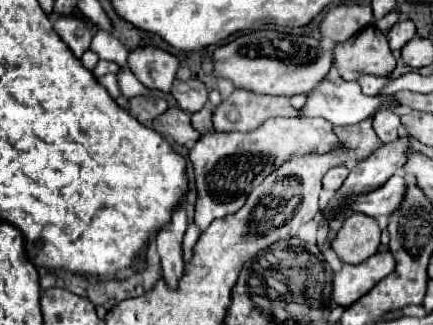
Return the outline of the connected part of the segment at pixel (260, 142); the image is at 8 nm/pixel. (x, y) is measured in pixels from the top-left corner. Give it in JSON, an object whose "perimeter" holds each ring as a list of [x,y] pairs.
{"perimeter":[[[269,118],[253,132],[213,132],[201,136],[189,152],[195,166],[197,180],[197,206],[195,206],[195,226],[207,230],[215,218],[223,218],[237,212],[249,192],[263,182],[273,170],[277,170],[293,154],[307,152],[329,152],[339,140],[333,134],[331,122],[323,118]]]}

